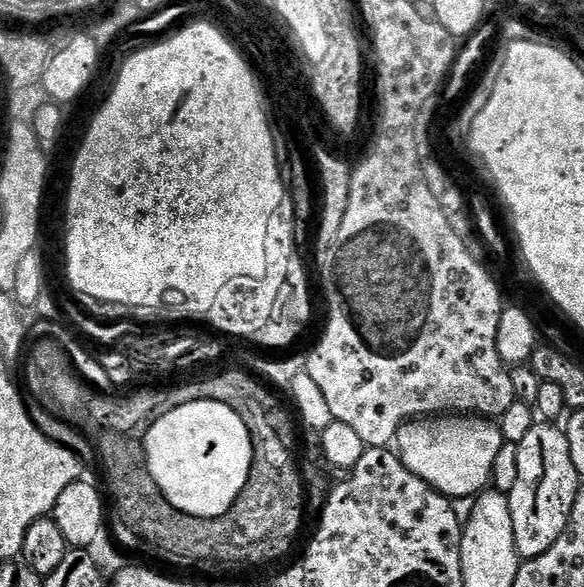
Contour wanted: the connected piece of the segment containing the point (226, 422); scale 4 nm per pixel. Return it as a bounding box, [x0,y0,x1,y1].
[144,400,255,518]

